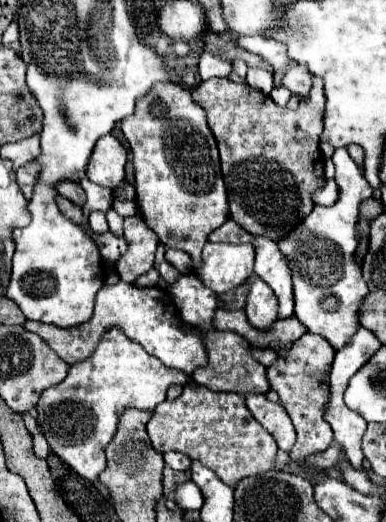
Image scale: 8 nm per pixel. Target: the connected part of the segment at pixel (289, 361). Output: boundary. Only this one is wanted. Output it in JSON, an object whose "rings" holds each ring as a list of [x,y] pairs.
{"rings":[[[306,332],[297,340],[289,354],[279,356],[275,364],[267,368],[267,380],[271,388],[279,394],[279,400],[287,414],[293,420],[293,426],[297,430],[297,442],[291,448],[291,456],[295,460],[303,460],[307,454],[323,452],[333,442],[331,426],[323,420],[323,408],[329,398],[329,366],[333,362],[335,348],[321,336]]]}

